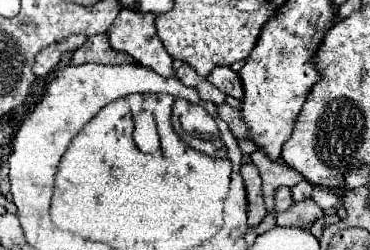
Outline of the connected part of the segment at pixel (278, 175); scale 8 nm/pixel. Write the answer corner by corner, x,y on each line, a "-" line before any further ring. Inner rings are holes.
256,149
252,155
252,163
258,167
260,177
264,181
264,201
266,201
266,209
268,213
274,213
274,189
280,185
286,187
294,187
300,181
304,181
304,177
300,177
294,169
278,163
278,161
270,161
260,149

